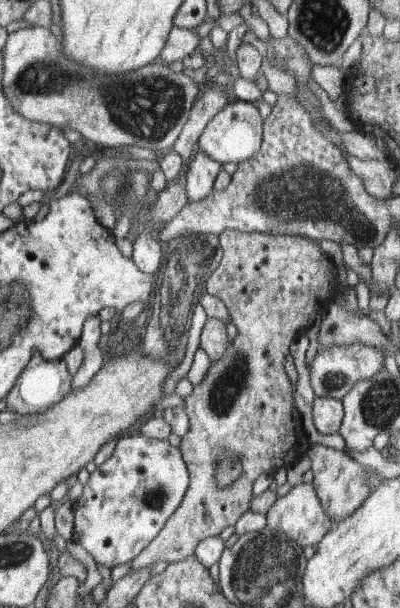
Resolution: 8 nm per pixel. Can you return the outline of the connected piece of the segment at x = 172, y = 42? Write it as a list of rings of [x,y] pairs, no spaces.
[[[174,26],[168,34],[167,44],[164,44],[159,61],[165,64],[180,62],[190,56],[200,44],[200,35],[192,29],[183,29]]]

